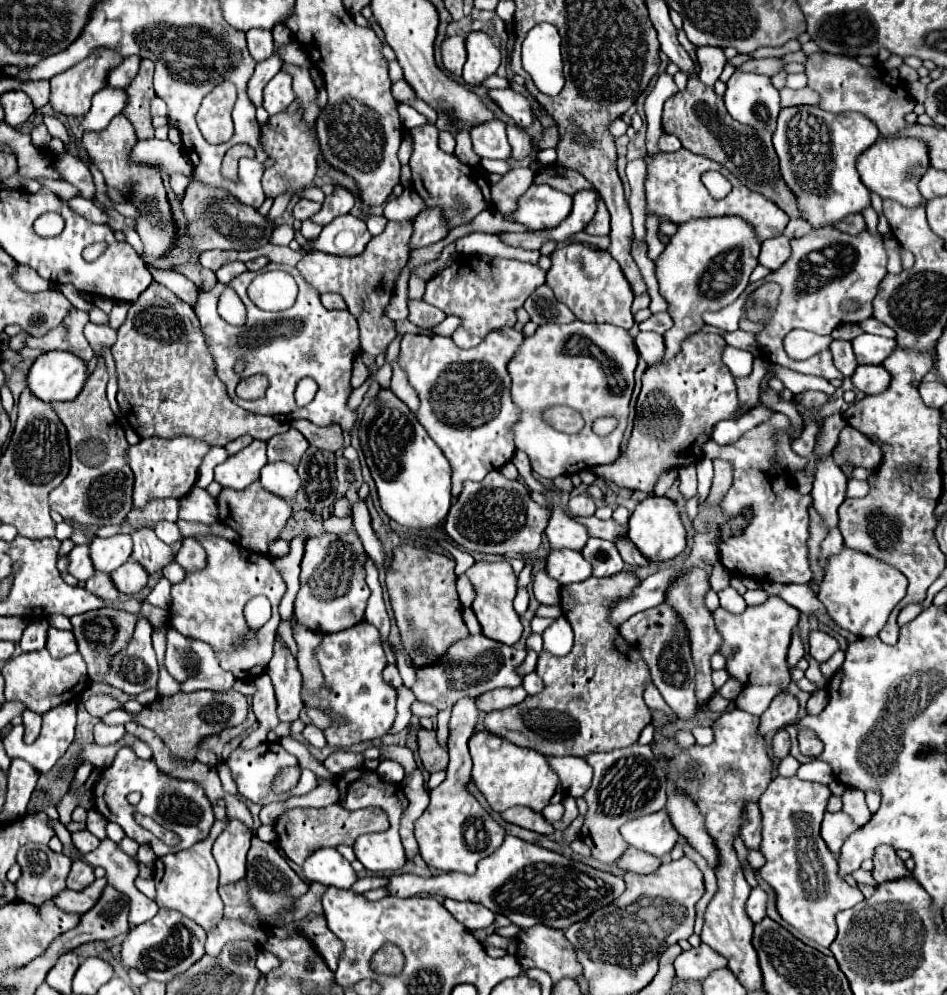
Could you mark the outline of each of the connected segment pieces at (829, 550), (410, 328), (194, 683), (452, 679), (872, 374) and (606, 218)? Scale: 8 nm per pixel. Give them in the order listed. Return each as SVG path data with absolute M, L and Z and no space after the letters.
M838 529L830 531L830 535L822 541L822 553L820 553L820 569L826 571L826 563L830 559L830 555L836 555L838 551L842 551L844 547L844 541L842 541L842 535Z
M408 319L407 320L399 320L394 322L394 326L396 329L396 332L401 334L402 336L406 333L413 333L413 334L425 334L428 336L433 336L431 329L423 330L418 328L416 325L411 323Z
M168 629L168 647L166 647L166 659L164 665L172 677L178 677L182 691L198 691L198 689L210 689L210 691L230 691L236 683L236 677L218 665L218 655L216 651L206 645L204 641L196 641L190 637L180 635L174 629Z
M482 633L468 635L466 639L460 639L458 643L452 643L448 647L448 651L442 655L440 665L424 665L416 669L416 683L412 691L418 701L430 703L438 709L448 709L464 695L478 697L498 687L520 687L522 675L518 675L518 667L524 657L526 651L514 649L504 643L494 643Z
M860 365L852 375L854 387L866 395L882 393L890 385L890 379L892 375L882 365Z
M598 201L598 211L584 231L588 235L608 235L610 233L610 213L602 201Z

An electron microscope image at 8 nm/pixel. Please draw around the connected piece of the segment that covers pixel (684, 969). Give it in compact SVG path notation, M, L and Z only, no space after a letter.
M700 943L700 947L684 951L674 961L674 971L678 979L706 979L712 971L726 967L726 959L714 949Z

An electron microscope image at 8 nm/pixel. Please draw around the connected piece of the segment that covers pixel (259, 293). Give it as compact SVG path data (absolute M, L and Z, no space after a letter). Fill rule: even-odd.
M268 271L268 273L258 275L248 287L250 301L256 307L260 307L262 311L288 309L296 301L296 293L298 293L296 283L286 275L278 277L278 281L276 281L276 271ZM276 283L278 283L278 289L282 289L282 291L276 291Z

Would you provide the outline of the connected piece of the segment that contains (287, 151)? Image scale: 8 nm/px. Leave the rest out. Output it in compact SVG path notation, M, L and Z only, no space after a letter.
M298 113L272 115L260 129L260 145L266 151L266 155L274 159L274 165L266 169L266 177L262 177L262 187L264 187L266 197L276 199L278 195L288 193L288 191L296 195L314 183L316 171L318 171L318 163L316 163L318 147L314 145L312 137L306 133L306 127Z

